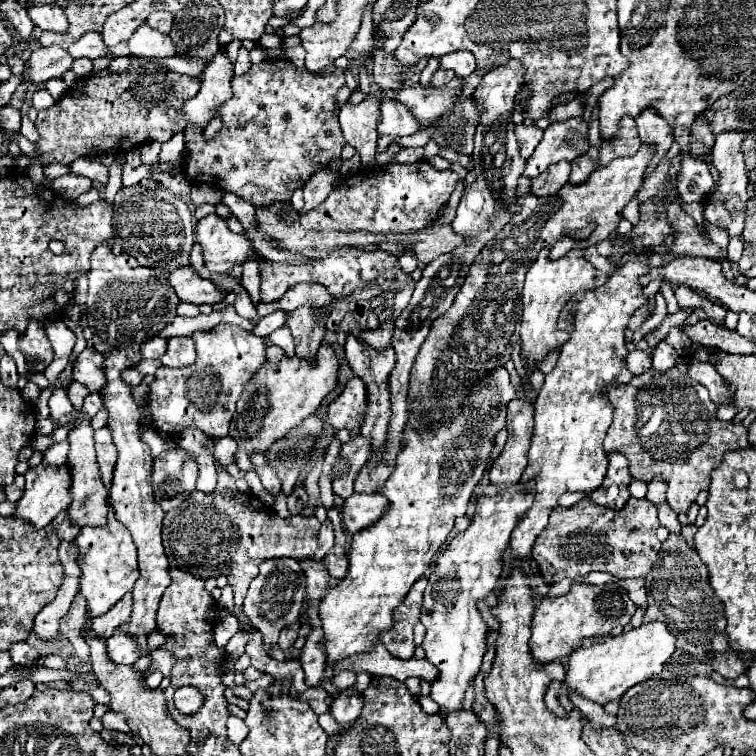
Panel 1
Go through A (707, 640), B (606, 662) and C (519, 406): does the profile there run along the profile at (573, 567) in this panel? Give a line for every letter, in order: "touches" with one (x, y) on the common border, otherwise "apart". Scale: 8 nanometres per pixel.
A: touches (656, 561)
B: apart
C: apart

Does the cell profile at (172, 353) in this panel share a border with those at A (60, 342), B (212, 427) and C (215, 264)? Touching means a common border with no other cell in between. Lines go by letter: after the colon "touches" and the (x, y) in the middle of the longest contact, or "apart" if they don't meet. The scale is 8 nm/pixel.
A: apart
B: touches (189, 364)
C: apart

